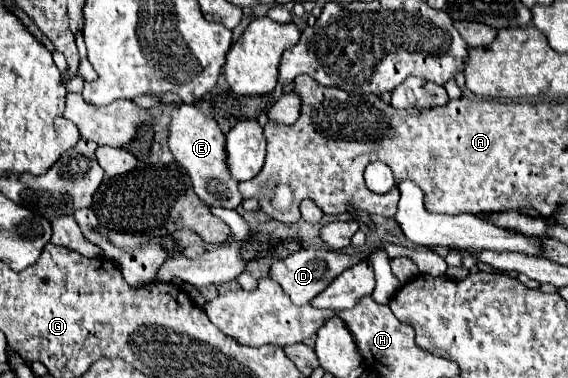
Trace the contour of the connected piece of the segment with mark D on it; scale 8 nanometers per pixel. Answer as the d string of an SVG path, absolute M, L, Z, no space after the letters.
M299 248L287 258L275 260L271 264L271 278L277 280L281 288L285 290L285 294L295 304L301 306L301 304L309 304L311 298L315 298L321 290L325 290L325 286L329 286L329 282L333 282L333 278L341 274L341 270L345 270L345 266L353 266L353 264L357 264L357 258L347 256L343 252L323 250L323 248Z

